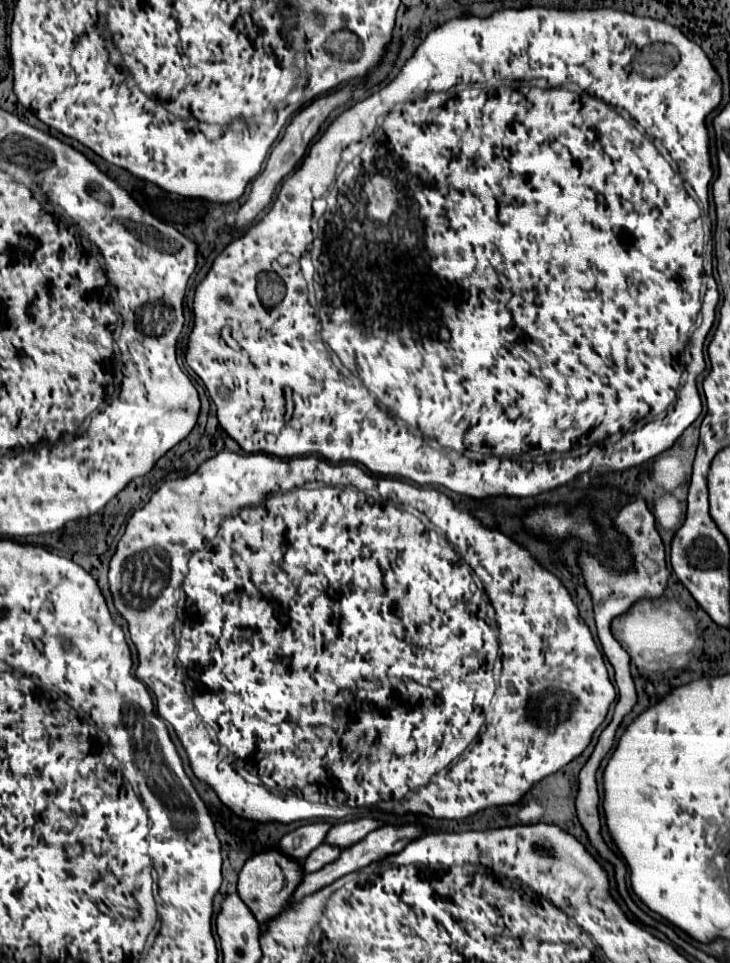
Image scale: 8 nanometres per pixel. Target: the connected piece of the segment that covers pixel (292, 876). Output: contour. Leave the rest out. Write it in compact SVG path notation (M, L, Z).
M267 849L263 853L253 855L241 869L239 873L239 883L237 883L237 893L241 901L251 909L253 917L259 923L267 923L271 917L277 917L277 913L287 907L295 887L301 883L303 871L299 861L293 861L285 855L281 855L277 849Z

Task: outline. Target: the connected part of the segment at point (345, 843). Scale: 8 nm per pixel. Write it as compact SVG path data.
M359 819L359 821L347 821L347 823L335 823L329 833L325 835L325 843L339 847L339 849L347 849L353 843L361 841L367 833L371 833L373 829L381 827L383 821L377 819Z

